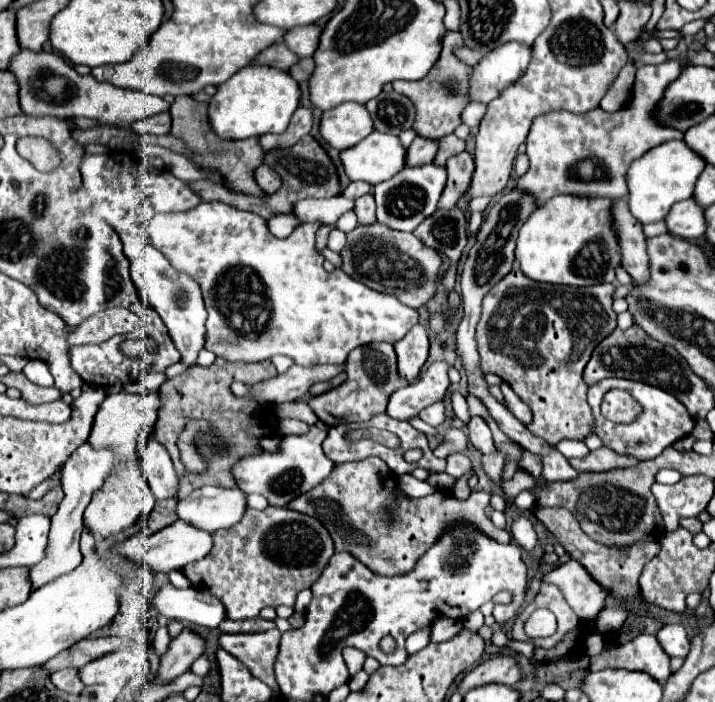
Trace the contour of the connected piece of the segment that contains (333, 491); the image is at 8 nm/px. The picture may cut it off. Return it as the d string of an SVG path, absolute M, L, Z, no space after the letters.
M379 457L335 465L335 471L311 491L293 499L287 507L307 513L327 527L335 551L349 551L377 575L405 575L411 571L423 551L433 547L455 525L471 525L497 543L509 543L511 535L497 529L491 519L485 519L485 507L491 493L473 491L467 501L459 501L447 493L433 493L423 499L401 497L397 493L397 477Z

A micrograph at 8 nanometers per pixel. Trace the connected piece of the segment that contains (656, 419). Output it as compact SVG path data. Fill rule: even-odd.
M603 379L595 385L589 387L587 391L587 403L593 409L593 417L595 417L595 435L603 441L603 447L613 449L619 455L631 455L637 457L639 461L647 461L657 457L665 447L673 445L675 441L687 437L695 425L695 419L689 415L689 411L683 407L683 403L679 403L673 395L667 395L665 391L651 387L647 383L639 383L639 381L627 381L627 379ZM609 389L625 389L633 395L633 399L641 405L641 413L637 415L637 419L633 423L627 425L609 425L607 419L601 415L601 401L603 395Z

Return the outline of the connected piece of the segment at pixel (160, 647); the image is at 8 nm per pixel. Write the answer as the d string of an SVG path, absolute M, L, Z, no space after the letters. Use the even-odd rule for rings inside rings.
M159 627L157 629L157 633L155 633L155 637L153 637L153 649L155 649L155 653L161 657L161 655L165 655L163 651L167 651L169 649L169 635L167 635L167 627Z

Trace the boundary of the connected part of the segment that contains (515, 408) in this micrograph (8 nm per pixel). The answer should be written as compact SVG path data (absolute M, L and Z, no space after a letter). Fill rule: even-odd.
M503 381L501 383L501 391L503 391L503 397L505 397L505 405L507 405L507 409L517 417L517 419L521 419L525 425L529 425L532 421L532 412L515 393L513 393L513 389Z

